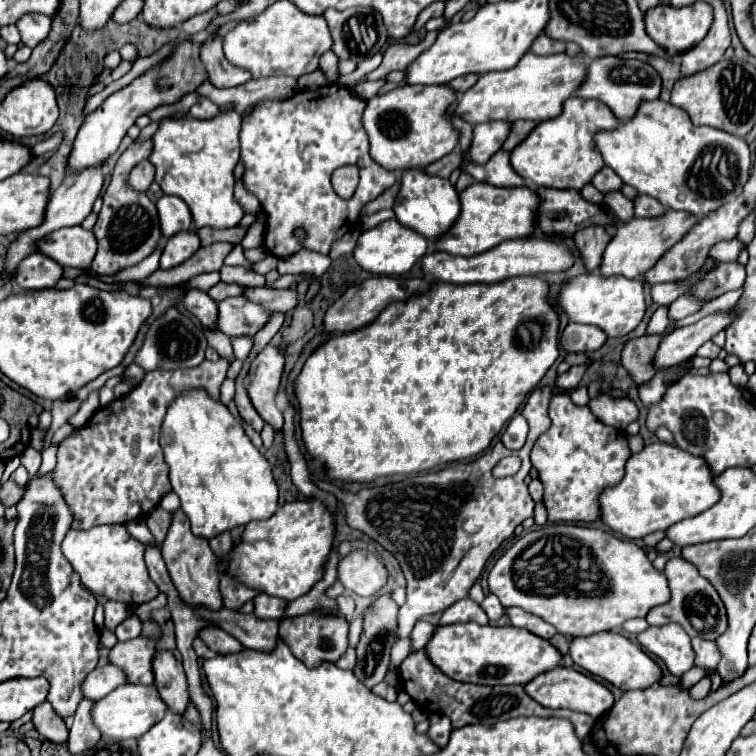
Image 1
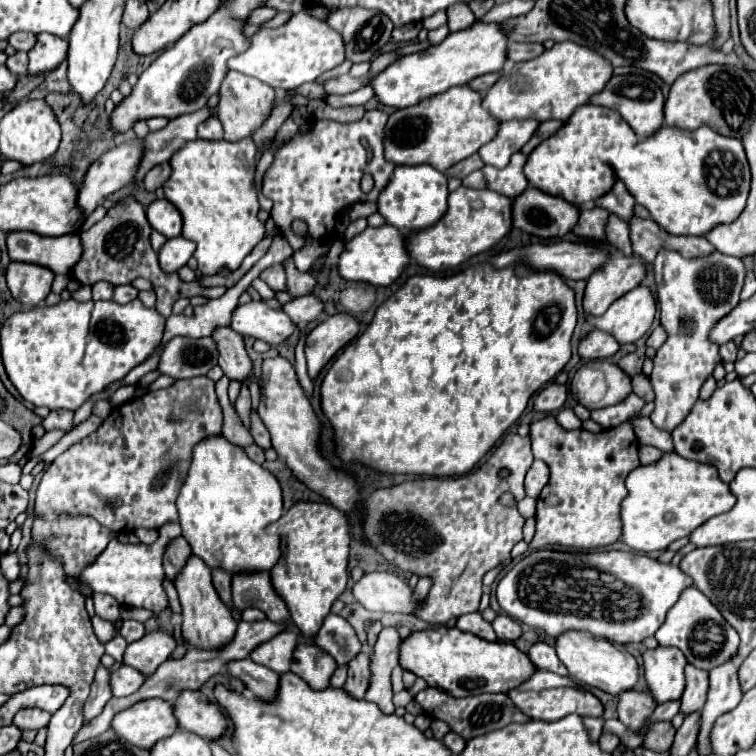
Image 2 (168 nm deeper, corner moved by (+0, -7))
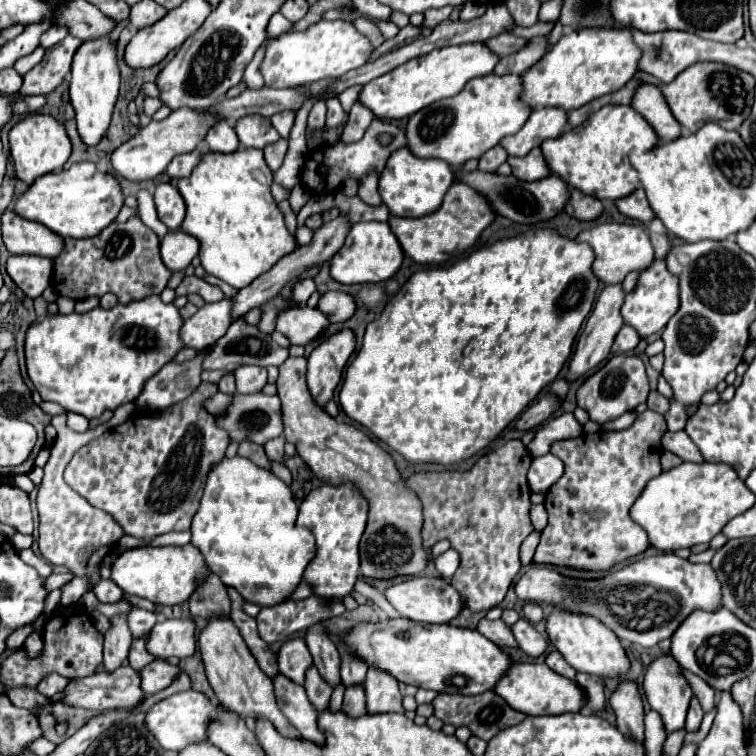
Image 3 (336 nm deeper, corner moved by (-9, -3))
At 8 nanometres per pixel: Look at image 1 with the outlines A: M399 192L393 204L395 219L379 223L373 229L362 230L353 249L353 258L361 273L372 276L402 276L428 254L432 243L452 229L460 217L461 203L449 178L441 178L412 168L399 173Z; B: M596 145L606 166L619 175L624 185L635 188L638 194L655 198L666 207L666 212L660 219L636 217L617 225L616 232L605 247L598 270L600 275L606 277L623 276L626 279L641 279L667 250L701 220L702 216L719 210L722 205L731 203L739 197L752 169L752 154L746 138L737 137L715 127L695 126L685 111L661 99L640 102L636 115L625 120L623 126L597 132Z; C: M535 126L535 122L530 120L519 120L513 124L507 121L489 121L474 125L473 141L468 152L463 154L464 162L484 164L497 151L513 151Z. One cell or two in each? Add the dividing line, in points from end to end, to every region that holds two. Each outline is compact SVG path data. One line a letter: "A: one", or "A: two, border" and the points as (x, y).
A: two, border (395, 219), (404, 226), (412, 228), (431, 243)
B: two, border (666, 209), (673, 208), (691, 215), (701, 216)
C: two, border (512, 124), (509, 134), (502, 143), (502, 149)

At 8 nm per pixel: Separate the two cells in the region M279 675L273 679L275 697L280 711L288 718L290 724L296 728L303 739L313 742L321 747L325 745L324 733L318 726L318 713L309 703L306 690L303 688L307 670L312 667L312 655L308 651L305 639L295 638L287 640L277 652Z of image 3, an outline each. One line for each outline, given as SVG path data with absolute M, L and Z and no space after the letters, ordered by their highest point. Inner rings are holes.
M305 639L287 640L277 652L279 674L283 674L292 683L303 685L307 670L312 667L312 655L308 651Z
M283 674L276 676L273 684L278 708L290 724L300 732L303 739L323 747L325 736L318 726L318 713L309 703L303 685L292 683Z

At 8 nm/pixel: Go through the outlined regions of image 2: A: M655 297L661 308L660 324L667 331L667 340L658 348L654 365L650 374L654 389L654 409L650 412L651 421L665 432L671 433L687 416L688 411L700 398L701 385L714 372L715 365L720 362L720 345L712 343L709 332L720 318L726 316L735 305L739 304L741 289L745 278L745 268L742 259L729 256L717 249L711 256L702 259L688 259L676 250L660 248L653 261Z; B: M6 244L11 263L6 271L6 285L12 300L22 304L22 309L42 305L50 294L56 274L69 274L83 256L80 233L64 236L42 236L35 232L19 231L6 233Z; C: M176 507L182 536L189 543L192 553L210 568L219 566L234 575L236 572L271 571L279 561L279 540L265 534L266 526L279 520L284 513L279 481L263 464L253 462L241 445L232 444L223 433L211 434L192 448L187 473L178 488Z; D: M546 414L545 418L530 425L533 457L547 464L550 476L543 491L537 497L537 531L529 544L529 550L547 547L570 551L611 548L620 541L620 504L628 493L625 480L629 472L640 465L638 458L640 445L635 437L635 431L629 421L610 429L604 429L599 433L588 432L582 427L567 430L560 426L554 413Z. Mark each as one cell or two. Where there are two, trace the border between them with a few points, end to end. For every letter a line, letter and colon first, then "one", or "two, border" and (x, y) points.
A: one
B: two, border (12, 261), (39, 263), (48, 267), (55, 274)
C: one
D: one

